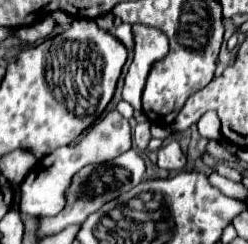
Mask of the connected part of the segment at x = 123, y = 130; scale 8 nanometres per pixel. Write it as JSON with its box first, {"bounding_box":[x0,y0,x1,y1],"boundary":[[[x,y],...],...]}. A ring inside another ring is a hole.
{"bounding_box":[20,111,132,217],"boundary":[[[110,111],[100,121],[96,121],[92,127],[88,127],[74,145],[58,147],[58,151],[54,151],[52,155],[48,155],[46,159],[42,159],[34,165],[34,169],[26,175],[24,183],[20,185],[20,193],[22,193],[20,211],[26,215],[32,215],[32,217],[58,215],[62,211],[62,207],[66,205],[66,191],[70,187],[70,181],[82,167],[86,167],[90,163],[106,163],[130,149],[132,149],[130,123],[118,111]]]}

